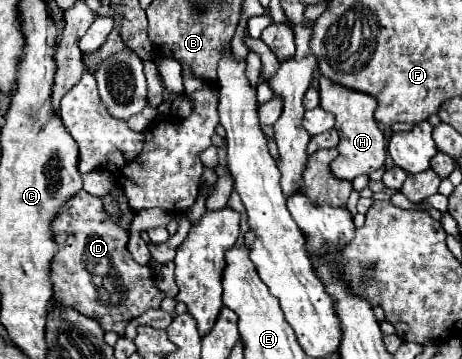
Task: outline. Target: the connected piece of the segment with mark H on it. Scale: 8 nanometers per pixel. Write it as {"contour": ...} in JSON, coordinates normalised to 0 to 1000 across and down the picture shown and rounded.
{"contour":[[[695,214],[690,265],[695,265],[695,298],[708,315],[725,320],[725,337],[729,337],[725,359],[734,365],[734,404],[729,404],[734,432],[712,460],[721,493],[742,499],[742,504],[764,504],[768,493],[777,493],[786,482],[803,482],[803,476],[829,465],[833,443],[838,443],[838,415],[833,415],[829,365],[816,354],[816,343],[807,331],[807,309],[816,298],[812,270],[777,259],[777,253],[755,253],[738,237],[708,226],[703,214]]]}

